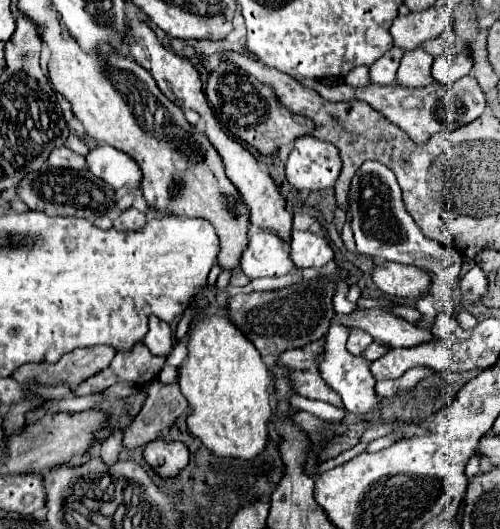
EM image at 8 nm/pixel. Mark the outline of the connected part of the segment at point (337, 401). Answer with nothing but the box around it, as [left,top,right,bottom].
[278,338,344,408]

